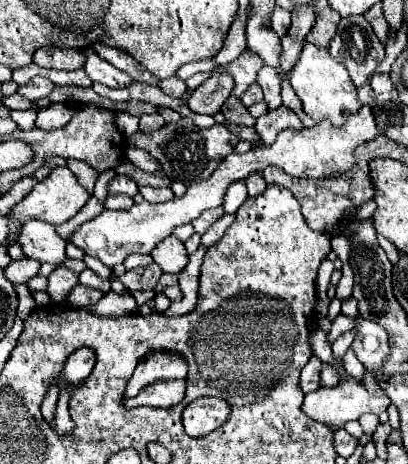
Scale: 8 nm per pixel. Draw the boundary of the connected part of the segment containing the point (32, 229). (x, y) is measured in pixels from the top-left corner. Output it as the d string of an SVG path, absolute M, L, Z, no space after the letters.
M23 221L17 243L21 245L25 257L33 257L41 263L61 265L65 259L67 241L61 239L55 227L47 225L45 221Z

